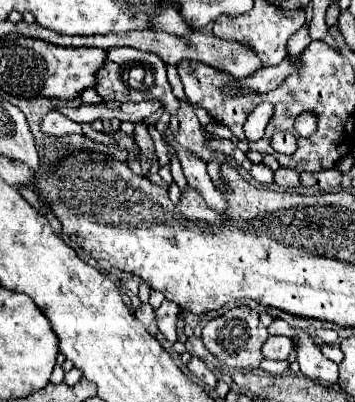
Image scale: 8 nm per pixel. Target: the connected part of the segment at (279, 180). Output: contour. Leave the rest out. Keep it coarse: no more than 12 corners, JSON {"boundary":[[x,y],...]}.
{"boundary":[[289,167],[275,171],[275,185],[279,189],[297,189],[299,173]]}

